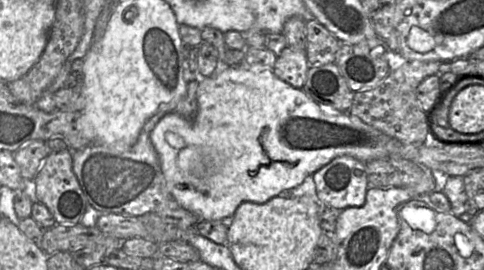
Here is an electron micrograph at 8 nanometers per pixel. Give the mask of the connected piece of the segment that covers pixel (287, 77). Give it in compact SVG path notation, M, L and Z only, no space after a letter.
M287 46L277 57L273 73L294 88L303 89L308 68L306 51Z

